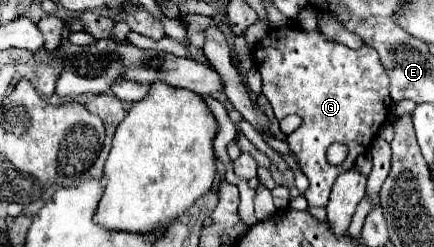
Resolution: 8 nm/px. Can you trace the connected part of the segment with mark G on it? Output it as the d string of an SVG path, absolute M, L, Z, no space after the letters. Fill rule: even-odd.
M291 21L281 29L269 31L269 35L255 45L255 65L263 75L263 95L269 99L275 117L283 119L291 113L303 117L301 127L295 133L291 133L291 151L297 155L299 167L305 177L325 177L325 185L333 185L339 173L351 169L355 159L361 153L365 153L365 139L369 147L373 137L379 133L381 125L387 121L391 107L389 77L373 47L363 45L361 49L353 51L337 41L327 39L321 31L301 31L301 27ZM331 143L347 145L349 155L343 161L343 165L327 163L325 153Z

